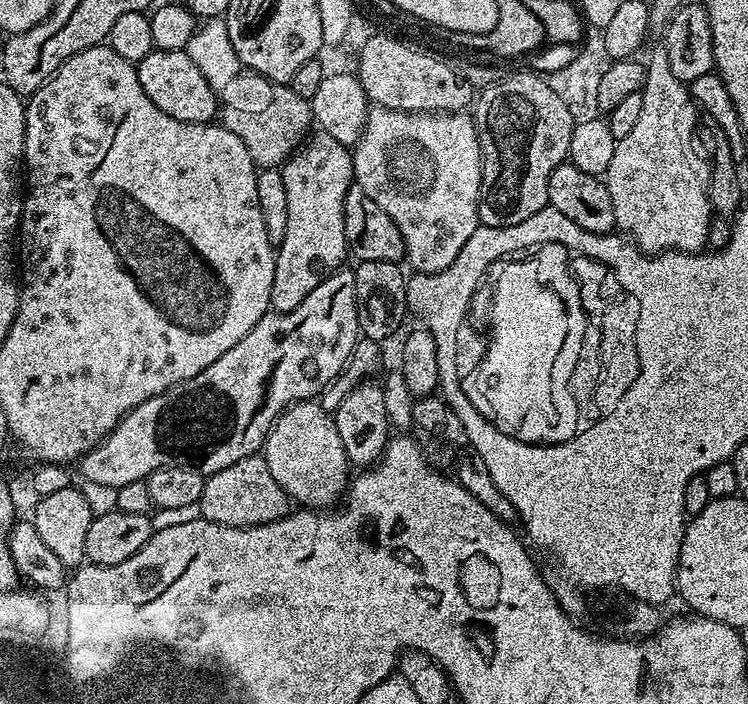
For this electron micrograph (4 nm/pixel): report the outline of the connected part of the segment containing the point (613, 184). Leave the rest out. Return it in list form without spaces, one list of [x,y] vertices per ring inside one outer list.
[[[656,56],[656,60],[646,60],[644,70],[644,86],[640,89],[642,94],[642,111],[638,117],[638,122],[630,129],[630,134],[626,134],[626,138],[617,140],[616,149],[614,150],[614,159],[610,161],[606,173],[606,183],[610,190],[610,202],[614,202],[614,218],[616,219],[616,228],[627,239],[631,240],[641,252],[655,254],[657,252],[700,252],[701,249],[708,244],[708,231],[714,217],[712,203],[708,197],[708,174],[710,164],[702,155],[701,149],[698,147],[698,109],[696,102],[692,98],[689,85],[685,81],[679,80],[674,74],[674,70],[670,70],[670,64],[664,64],[664,56]]]

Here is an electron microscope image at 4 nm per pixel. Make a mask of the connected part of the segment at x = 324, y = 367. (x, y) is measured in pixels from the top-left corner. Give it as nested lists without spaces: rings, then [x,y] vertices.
[[[344,266],[340,271],[327,276],[321,284],[314,286],[314,290],[310,290],[310,294],[306,294],[304,301],[294,310],[289,312],[270,310],[266,313],[254,326],[254,330],[250,330],[250,334],[246,334],[246,338],[242,338],[242,342],[238,342],[238,346],[230,346],[230,350],[226,350],[226,354],[222,354],[222,358],[218,358],[218,362],[210,362],[210,366],[206,366],[206,370],[202,370],[202,374],[189,380],[183,380],[182,383],[167,388],[162,394],[139,404],[130,414],[126,414],[120,419],[118,426],[114,426],[112,433],[101,444],[94,446],[86,455],[80,457],[78,469],[80,468],[81,474],[90,483],[97,484],[100,488],[109,488],[109,490],[121,488],[128,485],[129,482],[147,480],[150,474],[154,474],[154,470],[162,470],[166,466],[186,466],[200,472],[205,478],[212,476],[218,470],[226,470],[226,466],[234,466],[234,462],[242,462],[242,458],[257,455],[263,449],[264,439],[270,434],[274,422],[291,404],[298,404],[302,400],[316,400],[324,388],[347,366],[356,341],[361,336],[360,323],[356,313],[356,299],[354,298],[354,271],[351,267]]]

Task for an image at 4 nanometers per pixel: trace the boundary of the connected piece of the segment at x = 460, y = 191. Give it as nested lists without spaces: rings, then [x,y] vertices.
[[[379,106],[369,107],[368,117],[364,123],[364,133],[360,136],[360,141],[354,145],[352,152],[352,174],[355,187],[366,190],[366,194],[370,194],[370,198],[374,198],[374,202],[378,202],[378,206],[382,206],[382,210],[386,210],[386,214],[390,214],[390,218],[394,218],[394,226],[398,226],[404,239],[407,263],[412,263],[416,272],[446,270],[450,266],[450,262],[454,262],[454,258],[458,258],[458,254],[462,250],[462,246],[466,246],[470,234],[474,234],[474,230],[480,224],[478,202],[480,201],[483,169],[484,156],[480,153],[480,133],[476,130],[475,119],[464,112],[399,112]]]

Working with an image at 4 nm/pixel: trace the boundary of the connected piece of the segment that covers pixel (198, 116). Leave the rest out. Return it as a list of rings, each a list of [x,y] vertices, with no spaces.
[[[153,50],[136,65],[136,73],[138,82],[142,82],[142,90],[146,90],[146,95],[150,97],[150,102],[154,102],[158,110],[170,114],[170,118],[178,118],[182,122],[195,124],[206,124],[217,119],[217,89],[212,88],[210,82],[206,82],[202,70],[194,66],[194,58],[190,58],[187,51],[158,52]]]

